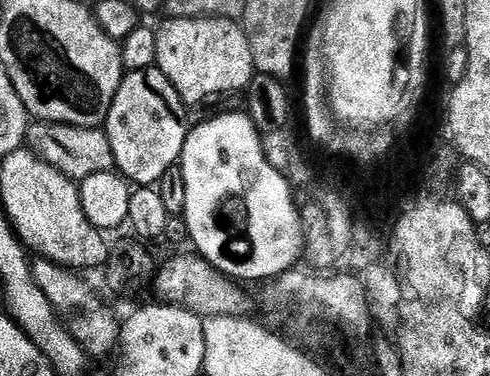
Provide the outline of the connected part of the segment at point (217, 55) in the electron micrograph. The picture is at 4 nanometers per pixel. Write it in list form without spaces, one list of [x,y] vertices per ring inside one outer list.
[[[172,17],[159,29],[157,67],[176,86],[188,106],[200,104],[222,92],[234,92],[253,83],[257,75],[250,36],[237,20]]]

